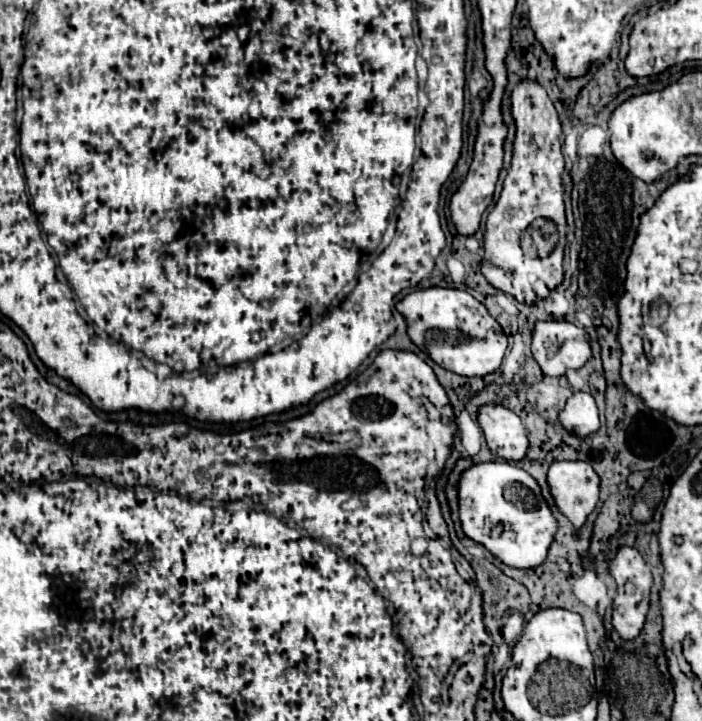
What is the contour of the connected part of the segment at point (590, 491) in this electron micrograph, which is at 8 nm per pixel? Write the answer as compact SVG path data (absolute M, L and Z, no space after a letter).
M552 462L548 488L556 508L580 528L598 502L600 478L588 462Z

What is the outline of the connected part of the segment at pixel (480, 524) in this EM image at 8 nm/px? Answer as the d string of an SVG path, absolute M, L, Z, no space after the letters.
M496 460L464 470L458 480L458 508L464 534L484 544L506 566L536 568L544 562L556 534L556 520L536 480L516 464Z

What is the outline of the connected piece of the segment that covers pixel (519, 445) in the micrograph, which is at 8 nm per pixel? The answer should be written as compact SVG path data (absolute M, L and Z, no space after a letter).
M484 404L478 408L478 424L486 436L488 448L504 460L522 460L528 450L522 420L500 404Z

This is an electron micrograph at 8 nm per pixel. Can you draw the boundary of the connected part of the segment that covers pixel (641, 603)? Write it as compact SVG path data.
M620 546L614 558L608 562L608 572L616 580L616 598L614 598L614 612L612 612L612 626L624 640L632 640L640 634L646 614L648 614L648 596L652 586L652 574L642 556L636 548Z

